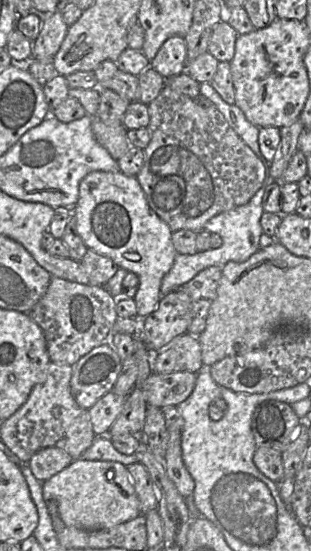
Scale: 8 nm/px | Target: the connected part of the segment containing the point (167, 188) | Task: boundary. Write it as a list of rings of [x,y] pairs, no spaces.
[[[165,84],[158,97],[148,104],[148,112],[150,115],[150,122],[147,128],[150,131],[150,142],[144,149],[144,164],[136,177],[145,193],[150,208],[167,223],[172,232],[181,229],[201,232],[209,219],[222,212],[247,204],[260,189],[265,179],[265,167],[263,163],[230,127],[222,113],[209,99],[191,98],[173,90],[168,84]]]

